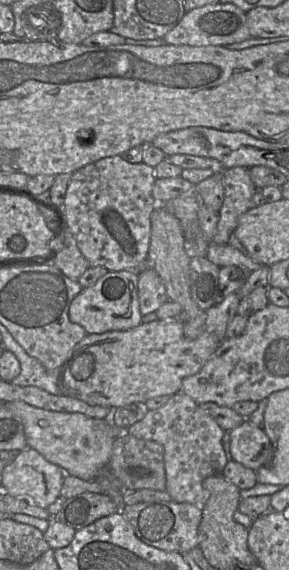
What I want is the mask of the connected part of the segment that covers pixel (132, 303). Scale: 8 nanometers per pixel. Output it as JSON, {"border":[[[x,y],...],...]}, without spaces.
{"border":[[[138,270],[108,271],[92,286],[83,288],[71,301],[69,319],[81,325],[87,334],[100,334],[108,331],[126,331],[142,322],[138,300]]]}

